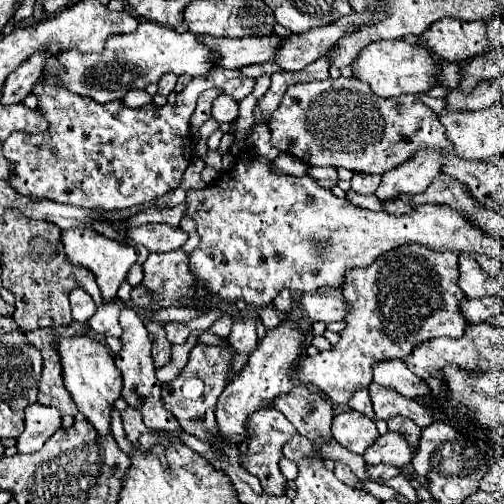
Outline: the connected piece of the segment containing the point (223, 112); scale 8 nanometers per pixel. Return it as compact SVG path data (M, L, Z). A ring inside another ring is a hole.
M220 95L212 101L212 115L220 123L232 123L238 117L238 101L232 99L230 95Z

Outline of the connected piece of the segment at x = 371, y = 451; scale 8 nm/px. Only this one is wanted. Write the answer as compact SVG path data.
M386 433L378 437L366 451L364 451L364 461L370 465L378 463L388 463L396 467L404 467L410 463L414 457L416 449L406 443L406 439L398 433Z

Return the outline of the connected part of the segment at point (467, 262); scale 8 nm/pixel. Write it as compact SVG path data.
M460 253L460 289L466 297L486 297L500 291L500 281L490 277L472 255Z

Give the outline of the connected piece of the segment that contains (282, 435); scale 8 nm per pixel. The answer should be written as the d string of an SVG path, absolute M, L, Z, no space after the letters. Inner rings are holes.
M274 407L260 409L250 416L248 423L248 449L242 455L242 467L250 473L256 475L262 483L262 489L268 495L284 495L286 493L286 477L280 471L280 459L282 455L282 447L296 435L296 427L290 423L284 415Z

